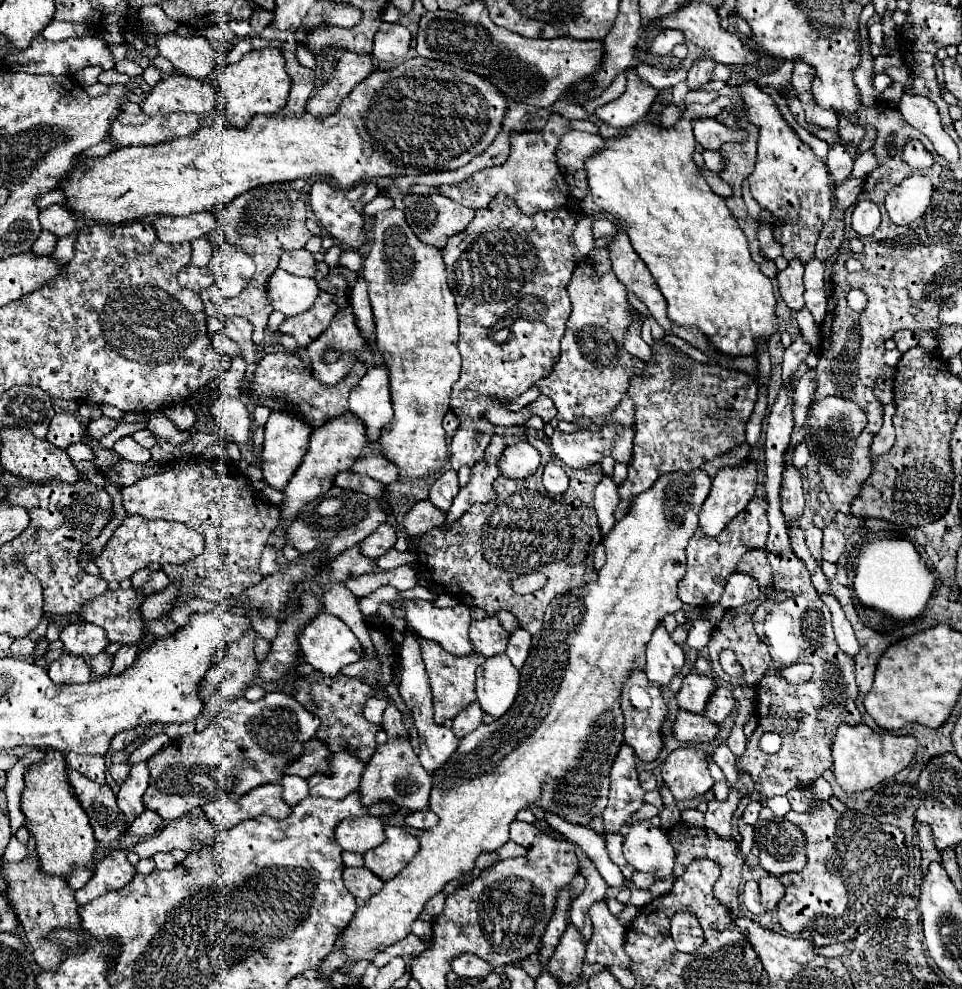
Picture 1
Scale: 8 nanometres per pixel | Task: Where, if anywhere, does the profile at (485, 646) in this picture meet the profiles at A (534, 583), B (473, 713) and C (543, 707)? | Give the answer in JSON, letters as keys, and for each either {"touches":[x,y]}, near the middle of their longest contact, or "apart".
{"A":"apart","B":"apart","C":"apart"}

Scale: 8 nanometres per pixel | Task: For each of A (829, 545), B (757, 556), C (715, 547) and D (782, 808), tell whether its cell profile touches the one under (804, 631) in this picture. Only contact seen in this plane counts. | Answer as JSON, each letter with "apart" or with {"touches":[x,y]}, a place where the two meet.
{"A":"apart","B":{"touches":[769,564]},"C":{"touches":[767,521]},"D":{"touches":[776,795]}}

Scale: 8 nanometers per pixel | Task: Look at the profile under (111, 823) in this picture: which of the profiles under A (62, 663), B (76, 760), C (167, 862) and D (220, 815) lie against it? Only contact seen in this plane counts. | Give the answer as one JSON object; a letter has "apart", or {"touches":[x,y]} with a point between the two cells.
{"A":"apart","B":{"touches":[84,775]},"C":"apart","D":"apart"}

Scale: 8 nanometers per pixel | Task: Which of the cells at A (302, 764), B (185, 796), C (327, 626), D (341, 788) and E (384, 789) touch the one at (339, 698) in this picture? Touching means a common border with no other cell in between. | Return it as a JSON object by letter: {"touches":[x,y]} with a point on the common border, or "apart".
{"A":{"touches":[324,742]},"B":{"touches":[306,710]},"C":{"touches":[327,675]},"D":{"touches":[353,751]},"E":{"touches":[373,754]}}

